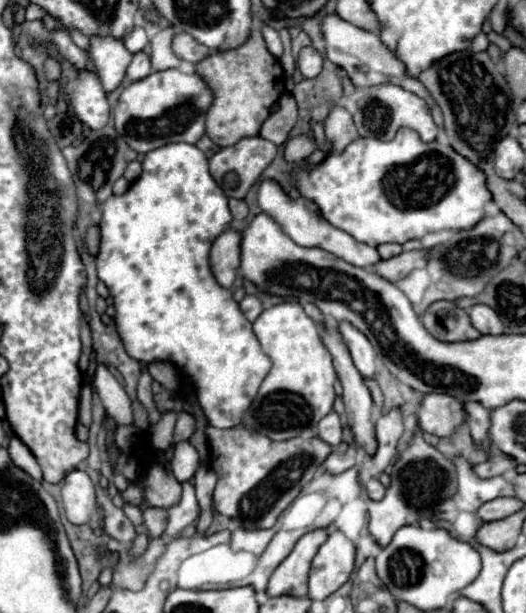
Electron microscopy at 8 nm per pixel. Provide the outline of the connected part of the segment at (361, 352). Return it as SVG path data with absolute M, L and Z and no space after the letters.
M337 323L337 331L339 335L343 335L343 341L359 373L363 377L373 377L375 375L375 351L371 347L371 341L357 327L351 327L351 323Z

